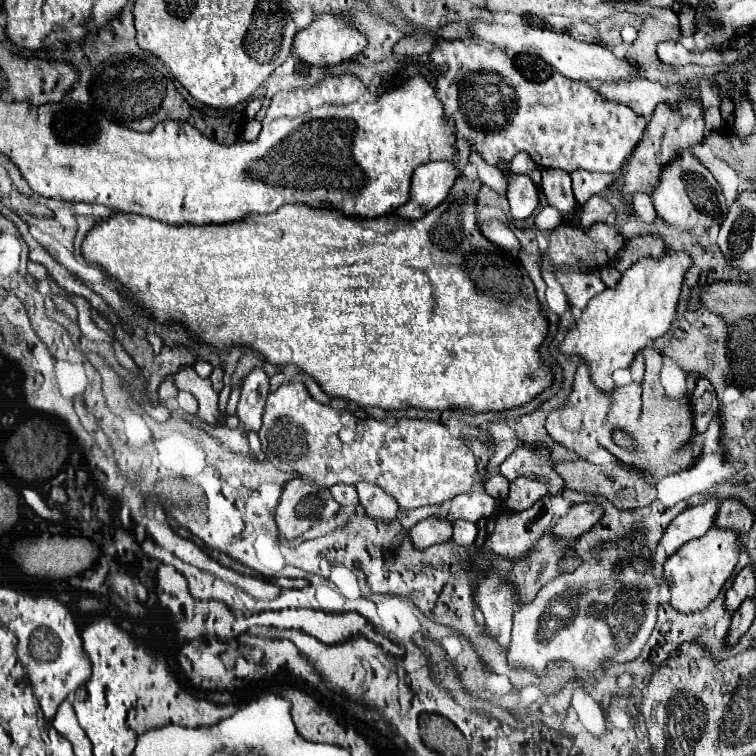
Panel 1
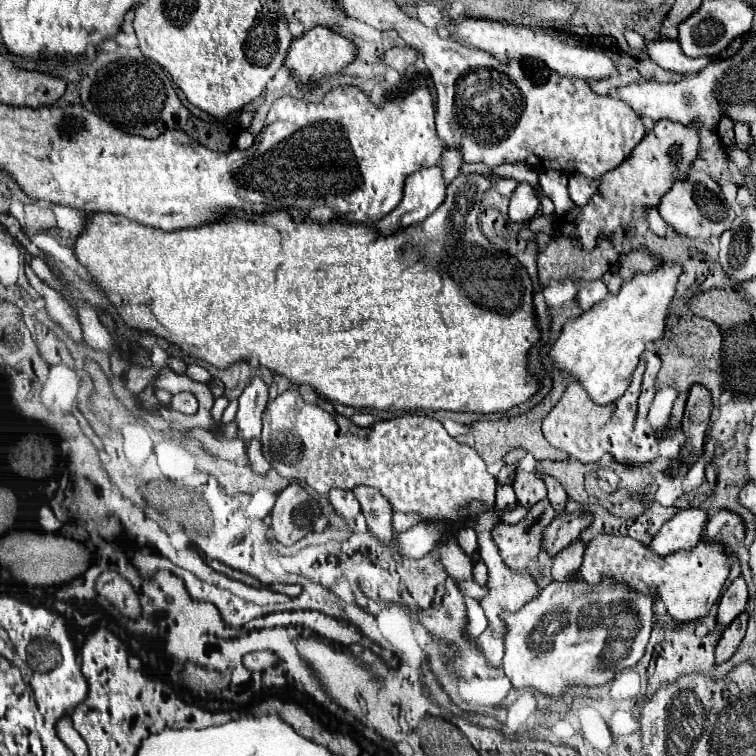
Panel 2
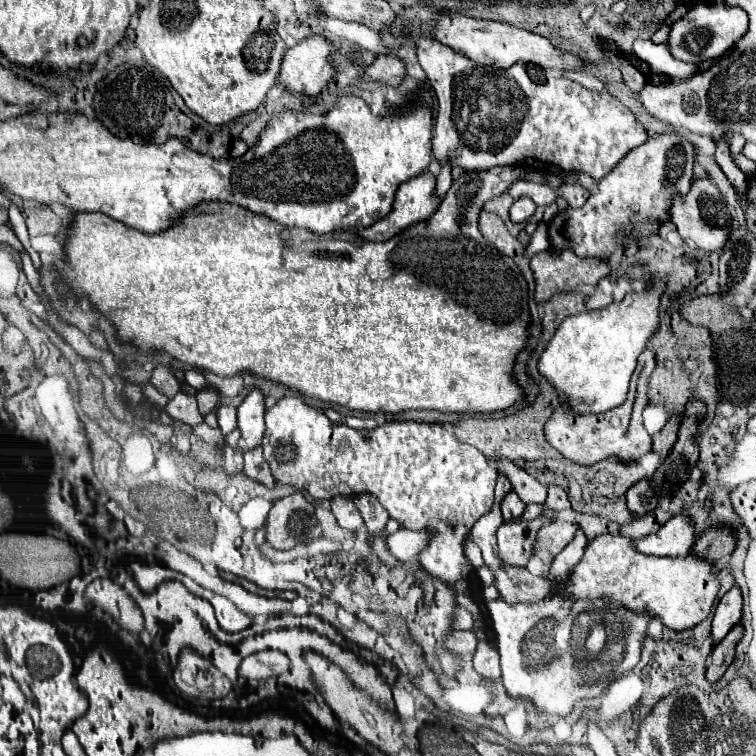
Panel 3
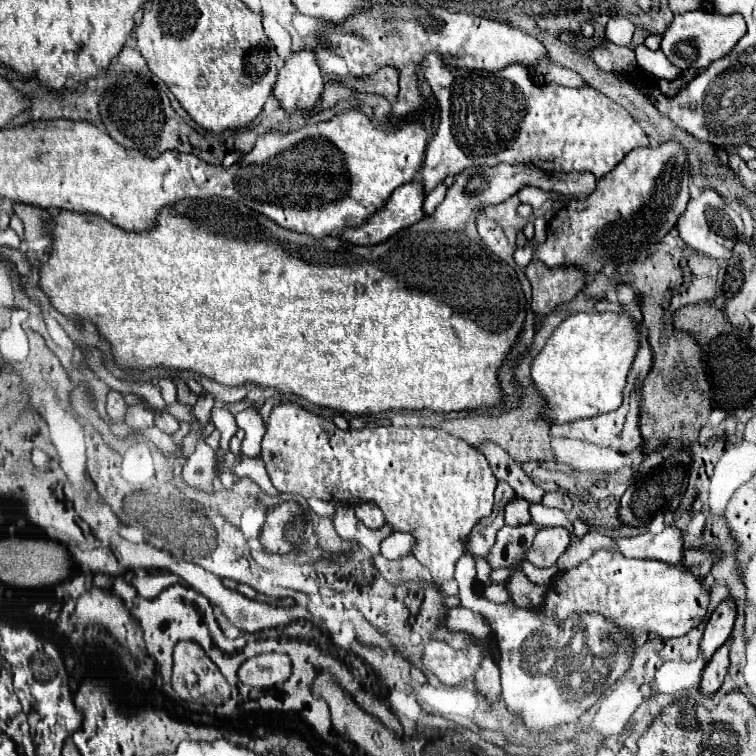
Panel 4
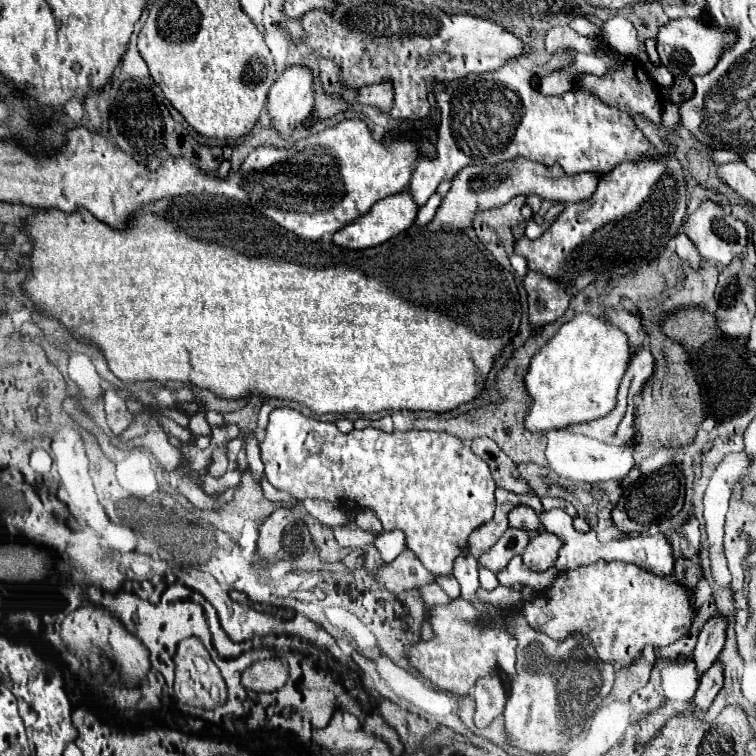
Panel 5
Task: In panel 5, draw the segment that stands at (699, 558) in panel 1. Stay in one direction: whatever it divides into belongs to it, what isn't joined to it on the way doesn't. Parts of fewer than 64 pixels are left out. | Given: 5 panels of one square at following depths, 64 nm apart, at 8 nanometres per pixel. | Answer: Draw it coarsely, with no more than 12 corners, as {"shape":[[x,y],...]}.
{"shape":[[598,560],[518,612],[624,668],[688,634],[694,590]]}

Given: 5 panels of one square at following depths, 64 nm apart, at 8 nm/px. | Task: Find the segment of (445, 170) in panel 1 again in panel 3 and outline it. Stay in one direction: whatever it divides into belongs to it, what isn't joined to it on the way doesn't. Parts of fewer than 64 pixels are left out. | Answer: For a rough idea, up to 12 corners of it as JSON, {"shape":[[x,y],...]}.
{"shape":[[418,174],[398,188],[392,212],[360,230],[388,240],[430,218],[442,198],[436,176]]}

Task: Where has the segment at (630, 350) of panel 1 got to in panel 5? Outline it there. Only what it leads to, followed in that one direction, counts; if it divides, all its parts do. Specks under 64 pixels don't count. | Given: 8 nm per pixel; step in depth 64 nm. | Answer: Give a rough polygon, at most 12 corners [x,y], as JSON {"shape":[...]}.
{"shape":[[576,314],[530,362],[526,428],[606,416],[628,336]]}

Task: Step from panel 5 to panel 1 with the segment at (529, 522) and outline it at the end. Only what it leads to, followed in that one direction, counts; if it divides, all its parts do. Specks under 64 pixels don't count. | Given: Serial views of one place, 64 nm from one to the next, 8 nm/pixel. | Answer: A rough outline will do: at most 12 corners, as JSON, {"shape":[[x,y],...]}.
{"shape":[[502,474],[486,478],[486,492],[504,502],[508,480]]}

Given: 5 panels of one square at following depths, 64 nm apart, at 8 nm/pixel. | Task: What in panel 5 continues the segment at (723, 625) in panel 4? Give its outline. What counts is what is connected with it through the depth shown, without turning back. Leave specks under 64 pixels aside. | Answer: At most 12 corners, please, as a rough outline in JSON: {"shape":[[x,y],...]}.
{"shape":[[714,614],[698,636],[694,660],[704,674],[724,648],[728,620]]}

